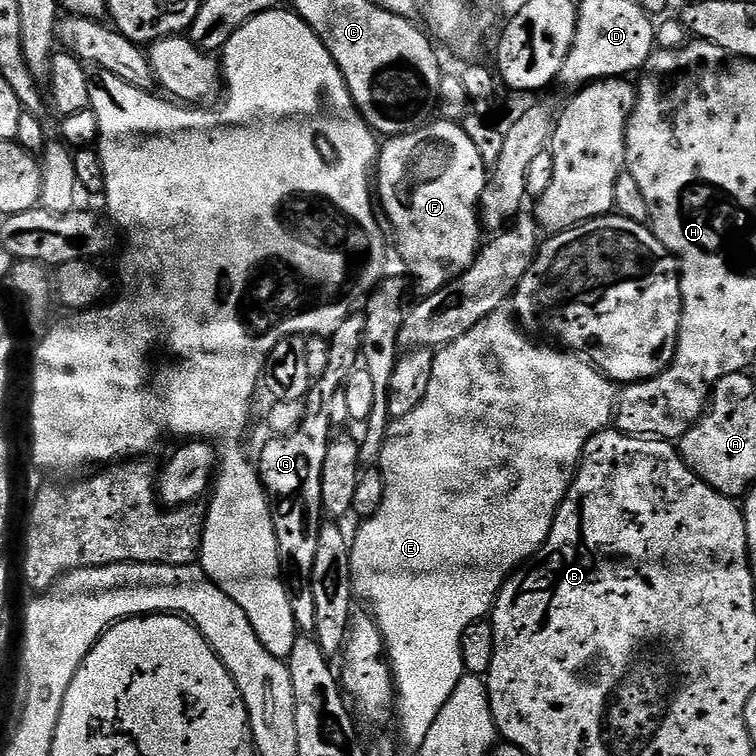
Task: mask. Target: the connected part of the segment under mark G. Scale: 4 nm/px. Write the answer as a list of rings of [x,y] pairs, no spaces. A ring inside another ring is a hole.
[[[350,314],[330,333],[326,372],[308,389],[302,422],[290,435],[269,439],[269,444],[261,450],[258,459],[260,480],[264,484],[264,493],[268,495],[268,509],[272,512],[272,525],[278,542],[280,578],[290,598],[290,610],[293,611],[296,627],[304,634],[315,633],[311,575],[322,525],[322,462],[334,436],[330,415],[327,414],[327,402],[328,397],[337,392],[338,385],[347,381],[357,367],[363,324],[363,315]]]

